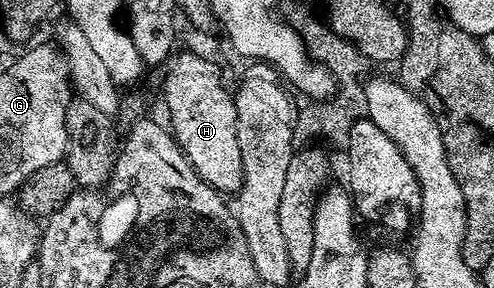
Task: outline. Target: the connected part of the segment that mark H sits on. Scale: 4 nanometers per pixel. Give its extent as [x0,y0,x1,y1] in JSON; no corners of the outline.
[164,52,244,194]

